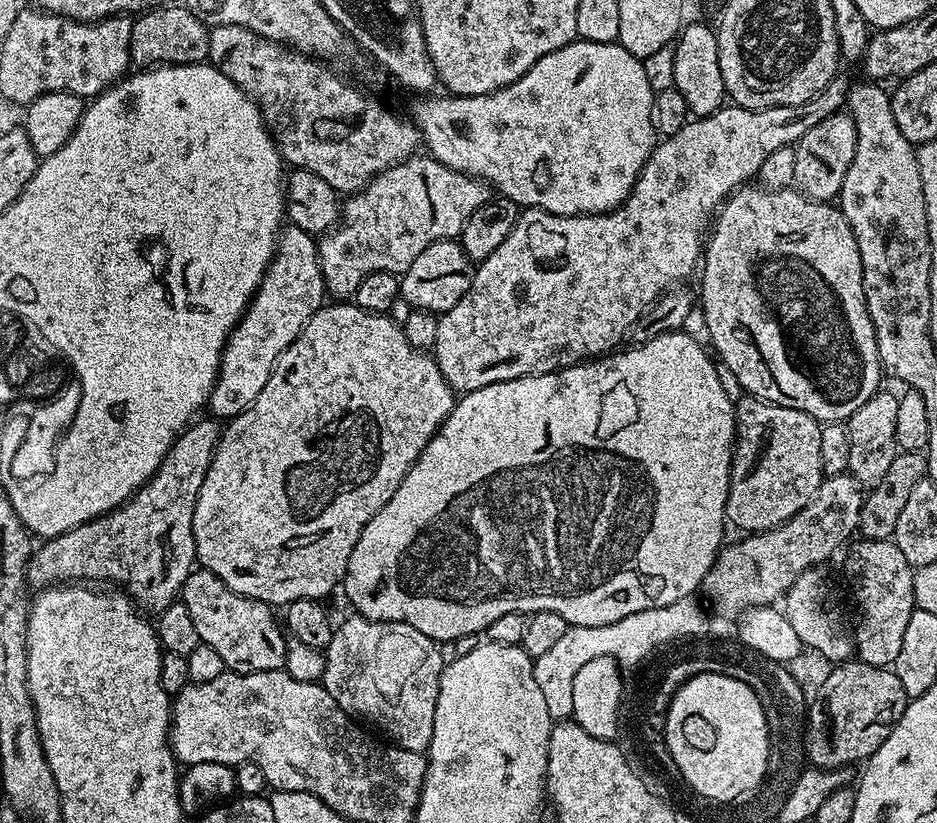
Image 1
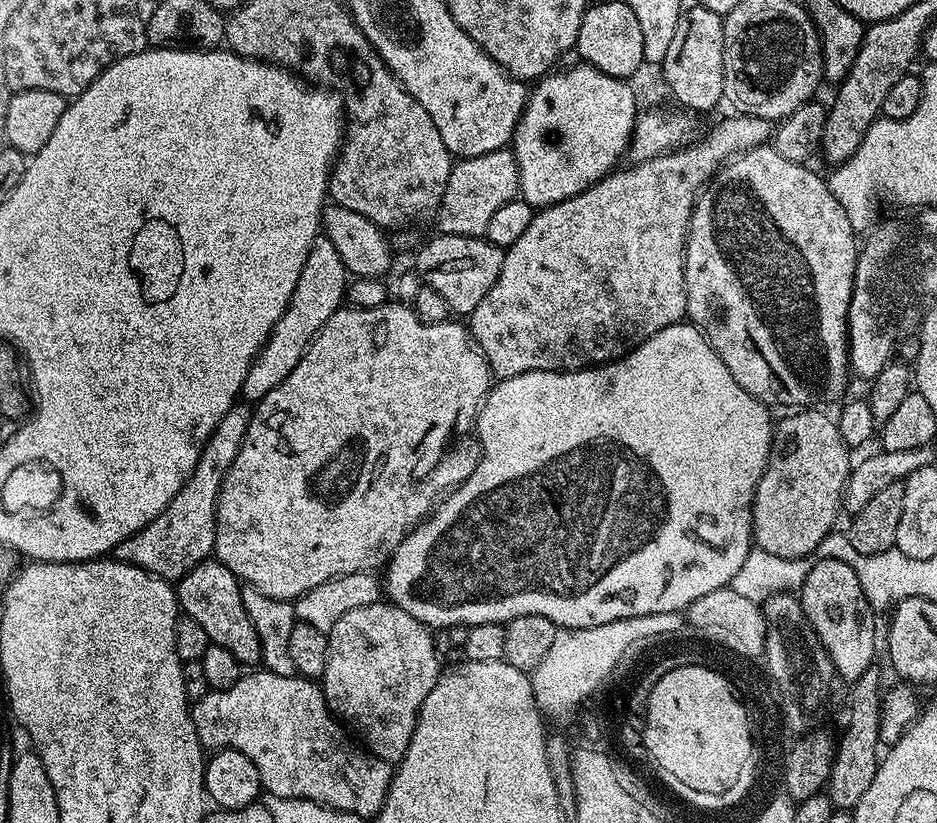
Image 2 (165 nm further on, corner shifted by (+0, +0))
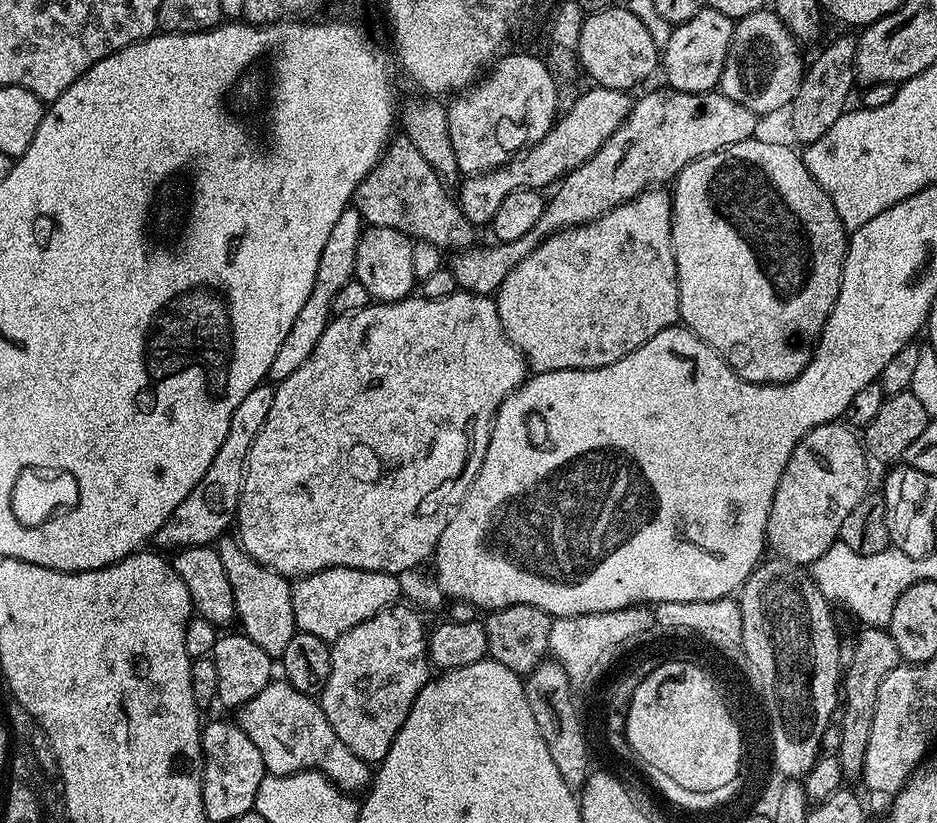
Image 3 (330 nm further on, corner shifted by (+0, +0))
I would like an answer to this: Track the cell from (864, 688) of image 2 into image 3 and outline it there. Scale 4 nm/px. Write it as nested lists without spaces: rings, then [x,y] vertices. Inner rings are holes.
[[[864,626],[859,630],[861,631],[860,637],[856,640],[856,649],[852,652],[852,661],[849,664],[847,661],[846,671],[842,676],[842,711],[838,716],[838,724],[840,720],[840,749],[838,749],[838,755],[845,777],[848,778],[852,778],[852,776],[860,778],[864,775],[866,745],[870,742],[870,726],[874,726],[874,706],[878,702],[878,686],[882,686],[882,682],[886,678],[886,674],[890,674],[890,670],[900,667],[902,663],[898,654],[898,646],[894,646],[894,638],[888,633],[887,627],[869,628]]]

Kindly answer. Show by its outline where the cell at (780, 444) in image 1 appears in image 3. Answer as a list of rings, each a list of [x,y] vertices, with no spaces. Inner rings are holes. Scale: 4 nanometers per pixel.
[[[833,422],[831,424],[823,424],[814,430],[807,432],[800,441],[794,446],[794,454],[790,454],[790,462],[786,462],[786,470],[782,470],[782,478],[778,482],[778,490],[774,494],[774,502],[772,503],[772,512],[768,516],[768,539],[767,547],[772,548],[777,557],[781,560],[789,560],[791,564],[801,566],[810,566],[818,558],[822,558],[822,554],[826,554],[826,550],[834,543],[837,543],[840,531],[842,530],[842,522],[846,522],[846,518],[850,514],[850,510],[854,510],[854,506],[858,506],[858,502],[862,502],[864,496],[869,495],[868,488],[868,464],[870,465],[869,457],[864,451],[864,446],[861,437],[847,423]]]

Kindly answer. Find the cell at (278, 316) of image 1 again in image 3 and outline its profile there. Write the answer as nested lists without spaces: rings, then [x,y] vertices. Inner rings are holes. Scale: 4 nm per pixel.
[[[355,206],[342,210],[338,222],[334,222],[334,230],[330,230],[330,238],[326,238],[326,246],[322,246],[322,258],[318,258],[318,274],[314,282],[314,290],[310,290],[310,298],[306,298],[306,306],[298,310],[298,318],[294,318],[294,326],[290,326],[290,334],[286,334],[286,342],[282,342],[282,350],[278,350],[274,362],[270,362],[267,379],[279,382],[290,378],[310,353],[318,346],[318,338],[322,338],[322,330],[326,330],[332,316],[332,299],[346,282],[353,280],[356,274],[356,255],[358,242],[366,225],[361,219],[360,211]]]

